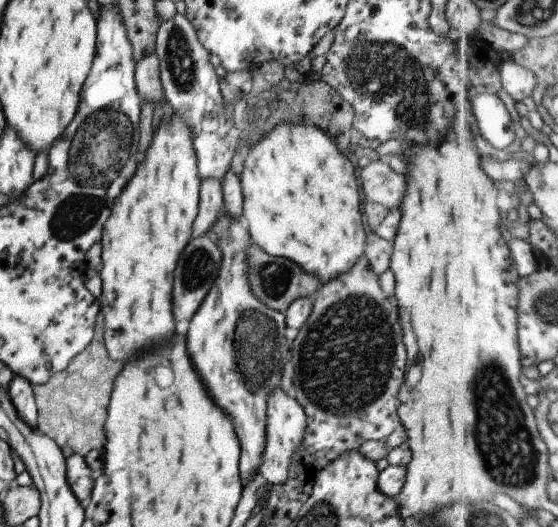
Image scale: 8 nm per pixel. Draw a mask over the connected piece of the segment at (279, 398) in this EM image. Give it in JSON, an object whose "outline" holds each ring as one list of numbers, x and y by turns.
{"outline":[[280,387,271,389,266,402,266,441,262,452,258,472,268,486,282,485,287,480,291,457,296,448,302,444,306,431,307,417,303,407,294,395,285,394]]}

